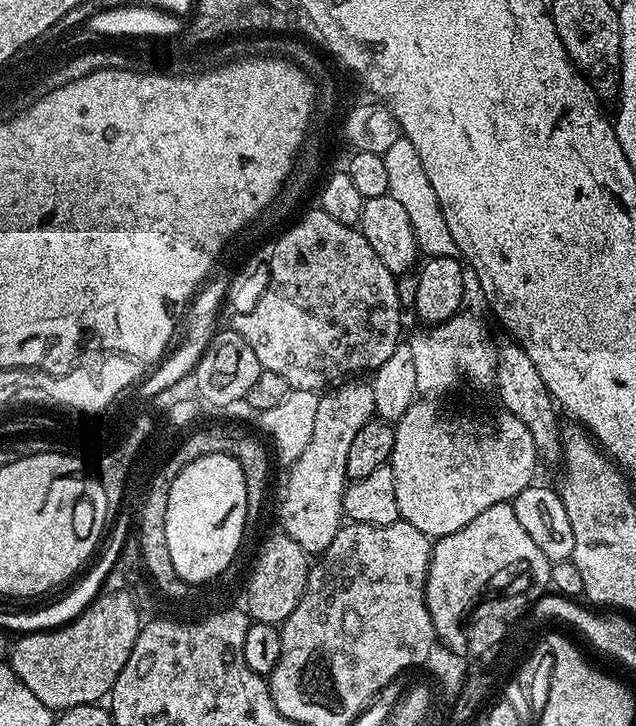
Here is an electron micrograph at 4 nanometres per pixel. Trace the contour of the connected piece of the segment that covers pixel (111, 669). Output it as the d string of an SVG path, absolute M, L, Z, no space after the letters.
M98 596L80 616L68 624L48 631L34 631L21 635L20 641L13 643L10 648L10 666L14 674L42 702L53 710L63 710L82 706L83 704L100 704L111 693L118 674L122 674L122 666L126 666L126 658L130 658L130 650L138 638L142 627L140 620L141 609L130 606L128 600L113 598L102 600Z

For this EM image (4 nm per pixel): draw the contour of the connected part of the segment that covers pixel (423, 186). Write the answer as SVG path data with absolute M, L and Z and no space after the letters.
M402 136L386 150L383 158L386 162L386 174L389 175L388 193L405 207L411 225L414 226L421 253L425 257L457 257L459 255L457 244L450 235L450 228L446 225L441 207L438 206L437 194L434 193L434 188L426 177L422 160L418 157L414 146Z

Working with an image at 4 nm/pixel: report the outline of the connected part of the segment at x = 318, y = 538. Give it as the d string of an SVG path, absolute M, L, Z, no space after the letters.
M340 382L331 390L320 396L318 411L314 413L314 434L310 434L310 442L306 450L298 459L291 461L288 472L288 481L284 484L284 497L280 500L280 524L283 535L294 538L298 546L309 554L322 554L334 542L334 534L338 534L340 525L345 519L344 489L346 487L346 454L350 454L350 445L354 443L354 434L366 426L366 422L373 419L376 407L374 406L374 390L371 383L352 384L356 382Z

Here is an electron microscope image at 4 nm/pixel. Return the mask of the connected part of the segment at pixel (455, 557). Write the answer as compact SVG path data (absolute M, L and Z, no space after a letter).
M511 503L490 506L490 510L482 510L474 522L466 522L462 530L454 530L454 534L439 537L432 545L430 570L426 578L426 606L430 610L430 622L436 630L436 636L444 636L444 640L456 640L456 624L460 624L460 612L464 612L464 604L472 600L472 592L488 580L498 568L504 568L508 560L532 560L532 568L536 568L536 576L550 583L550 570L553 561L538 550L538 546L526 534L514 515Z

